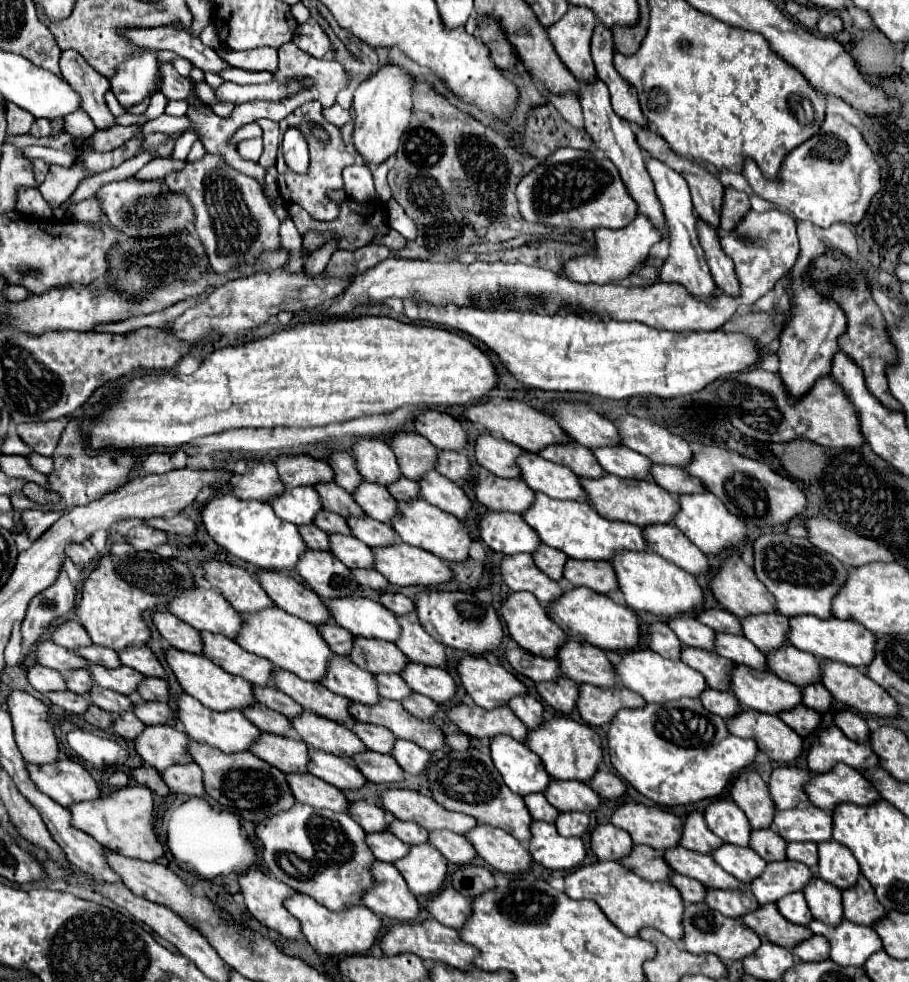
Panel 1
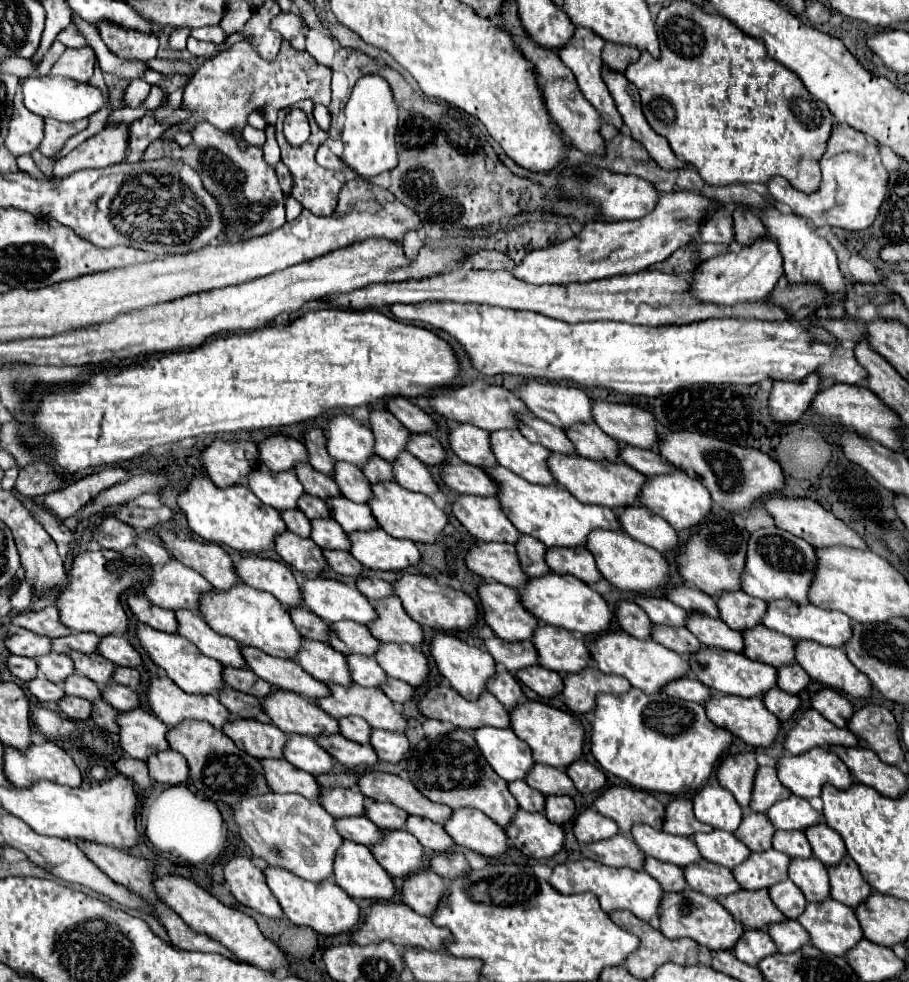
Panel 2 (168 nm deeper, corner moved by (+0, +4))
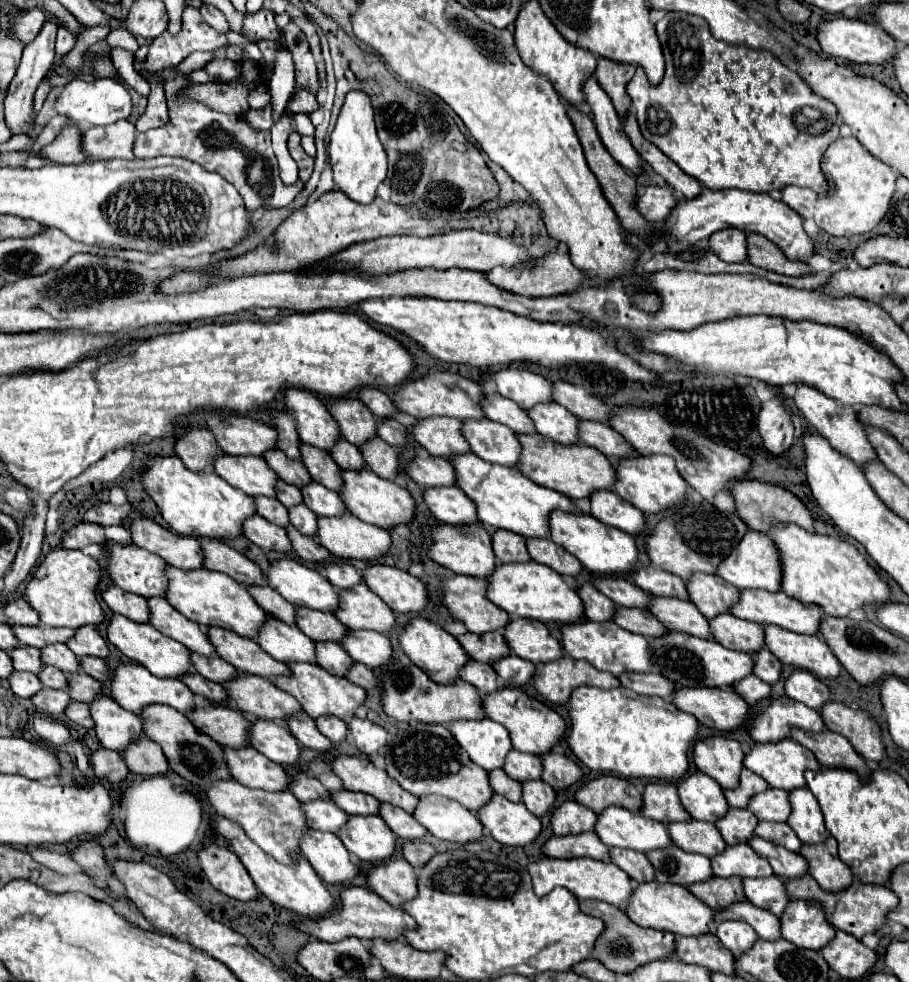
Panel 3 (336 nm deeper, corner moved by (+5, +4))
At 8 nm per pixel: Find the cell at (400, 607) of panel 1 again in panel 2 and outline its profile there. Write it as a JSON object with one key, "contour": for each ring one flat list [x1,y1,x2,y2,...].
{"contour":[[359,578,357,588,369,598,369,600,381,600,385,596,393,596,393,584,381,580,381,578]]}

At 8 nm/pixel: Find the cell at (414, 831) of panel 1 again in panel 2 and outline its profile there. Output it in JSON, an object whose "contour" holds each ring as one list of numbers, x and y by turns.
{"contour":[[367,802,365,814,383,830,405,830,407,816,409,816,405,810,381,802]]}

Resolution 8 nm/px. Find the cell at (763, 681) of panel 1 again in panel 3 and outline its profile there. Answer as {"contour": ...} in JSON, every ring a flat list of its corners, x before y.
{"contour":[[668,630,666,634,658,638,646,638,648,648,652,654,654,670,668,680,672,680,676,686,732,686,732,682,752,674,752,658,746,652,728,650,716,640,704,640,696,636,688,636,684,632]]}

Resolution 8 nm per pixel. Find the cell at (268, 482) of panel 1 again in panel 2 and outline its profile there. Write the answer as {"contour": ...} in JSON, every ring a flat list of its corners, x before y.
{"contour":[[215,440,203,452,203,464,211,480,219,488,247,482,251,472,259,466,259,448,253,442,221,442]]}

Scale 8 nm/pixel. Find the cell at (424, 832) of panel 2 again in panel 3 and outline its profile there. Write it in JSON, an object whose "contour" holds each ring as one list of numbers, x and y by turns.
{"contour":[[380,804,378,814,386,822,386,826,402,840,420,840,426,834,426,828,420,826,420,822,416,822,414,816,404,812,402,808,396,808,392,804]]}

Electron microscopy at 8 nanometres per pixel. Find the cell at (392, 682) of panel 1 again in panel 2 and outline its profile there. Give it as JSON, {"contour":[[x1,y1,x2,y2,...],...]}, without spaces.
{"contour":[[347,656,347,660,349,660,349,670,353,672,353,680,359,686,379,688,389,678,383,672,383,668,377,664,375,658,369,658,369,656]]}

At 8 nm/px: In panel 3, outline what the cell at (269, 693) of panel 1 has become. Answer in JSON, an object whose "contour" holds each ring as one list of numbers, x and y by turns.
{"contour":[[190,652,190,660,192,660,192,666,198,674,202,674,204,678,212,680,212,682,228,682,230,678,234,678,238,672,236,668,232,668,232,664,228,664,226,660,222,660,220,656,200,656,196,652]]}

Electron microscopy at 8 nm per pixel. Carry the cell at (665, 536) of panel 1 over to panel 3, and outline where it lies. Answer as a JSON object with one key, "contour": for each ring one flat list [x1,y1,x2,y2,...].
{"contour":[[596,490,590,494,590,514,608,526,622,528,628,534,638,534,644,526,642,512,632,508,626,500,620,500,612,490]]}

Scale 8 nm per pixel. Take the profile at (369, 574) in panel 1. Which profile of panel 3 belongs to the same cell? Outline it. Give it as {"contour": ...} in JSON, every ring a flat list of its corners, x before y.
{"contour":[[292,524,286,526,286,532,288,532,288,538,290,538,290,544,292,544,292,550,302,558,302,560,310,560,310,562,324,562,330,552,316,544,314,538,308,538,300,532,296,532,296,528,292,528]]}

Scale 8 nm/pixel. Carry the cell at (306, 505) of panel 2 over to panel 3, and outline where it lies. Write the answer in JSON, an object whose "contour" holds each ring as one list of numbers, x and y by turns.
{"contour":[[278,480,278,482,276,482,276,498,278,498,286,508,302,502,300,488,298,488,298,486,292,486,292,484,286,484,284,480]]}

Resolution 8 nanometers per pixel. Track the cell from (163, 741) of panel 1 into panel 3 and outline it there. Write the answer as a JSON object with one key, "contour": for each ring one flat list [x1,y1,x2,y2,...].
{"contour":[[96,696,90,702,90,716,94,720,94,730,104,748,124,750,132,740,142,736,140,716,120,708,110,696]]}

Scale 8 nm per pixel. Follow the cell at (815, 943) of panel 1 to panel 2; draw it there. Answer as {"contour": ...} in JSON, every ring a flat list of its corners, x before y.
{"contour":[[789,920,783,924,771,924,767,928,767,934,773,938,773,942,777,944,781,954,791,954,801,950,805,944,809,944,809,932,805,932,805,928,797,922,797,920]]}

